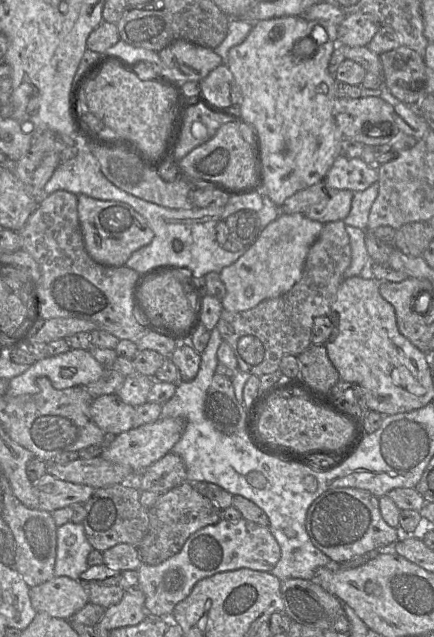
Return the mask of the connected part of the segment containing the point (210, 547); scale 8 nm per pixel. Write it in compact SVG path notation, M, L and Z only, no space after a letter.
M222 518L217 524L193 533L181 551L163 563L156 566L142 563L137 570L137 587L145 595L145 609L148 615L170 619L174 607L190 594L199 580L241 568L271 572L280 557L281 548L269 527L243 518L238 521Z

